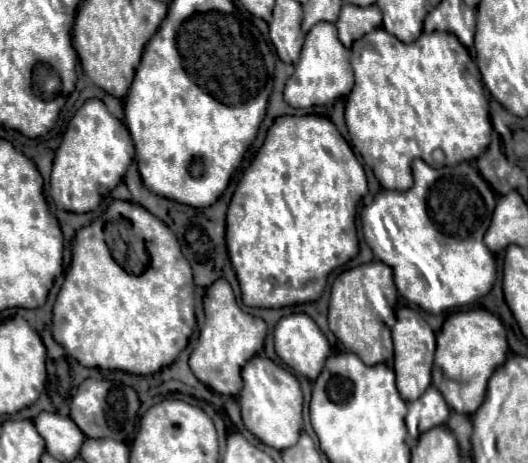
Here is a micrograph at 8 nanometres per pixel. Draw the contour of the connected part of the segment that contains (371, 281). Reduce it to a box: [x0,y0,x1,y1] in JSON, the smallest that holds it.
[329,261,397,365]

